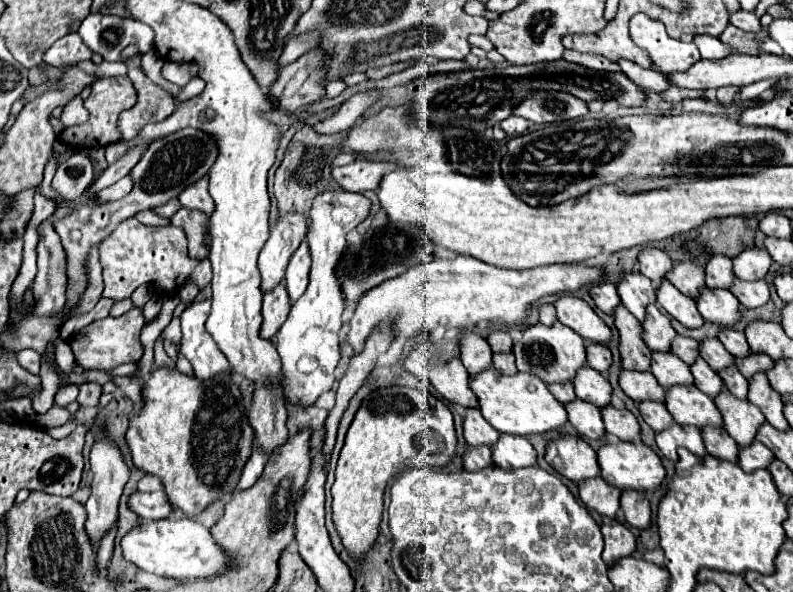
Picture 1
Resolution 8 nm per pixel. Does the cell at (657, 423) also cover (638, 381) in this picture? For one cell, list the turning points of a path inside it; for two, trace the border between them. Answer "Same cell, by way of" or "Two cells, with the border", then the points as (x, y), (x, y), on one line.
Two cells, with the border (637, 403), (642, 402), (642, 400), (653, 400), (654, 402), (664, 403)

